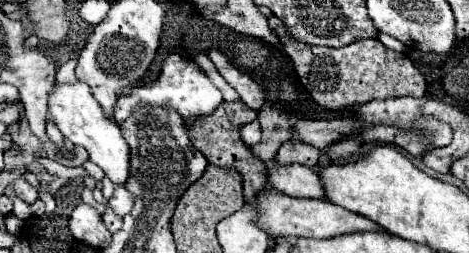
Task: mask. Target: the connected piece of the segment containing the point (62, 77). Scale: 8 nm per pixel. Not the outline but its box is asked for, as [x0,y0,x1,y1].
[56,57,78,85]

